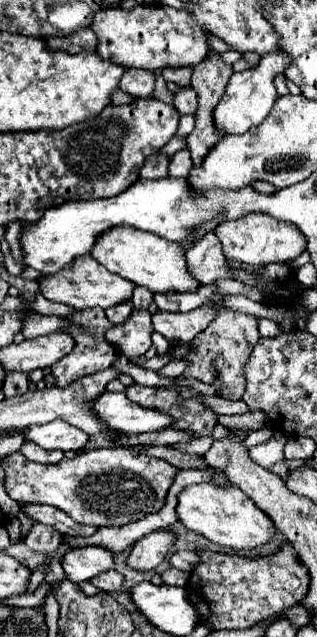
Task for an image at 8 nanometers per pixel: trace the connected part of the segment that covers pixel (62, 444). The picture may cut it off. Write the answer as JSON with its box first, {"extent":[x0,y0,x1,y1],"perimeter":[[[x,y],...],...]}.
{"extent":[23,422,87,450],"perimeter":[[[49,422],[41,426],[29,426],[23,430],[25,442],[33,442],[41,446],[43,450],[81,450],[85,448],[87,434],[75,426],[69,426],[67,422]]]}

